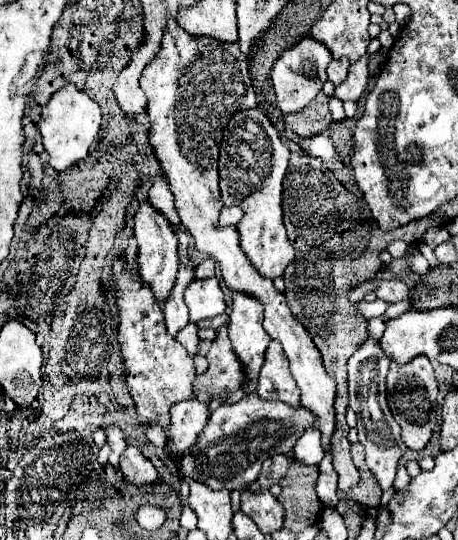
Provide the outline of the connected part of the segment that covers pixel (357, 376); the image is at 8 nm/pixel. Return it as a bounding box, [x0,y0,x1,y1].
[347,341,405,491]

